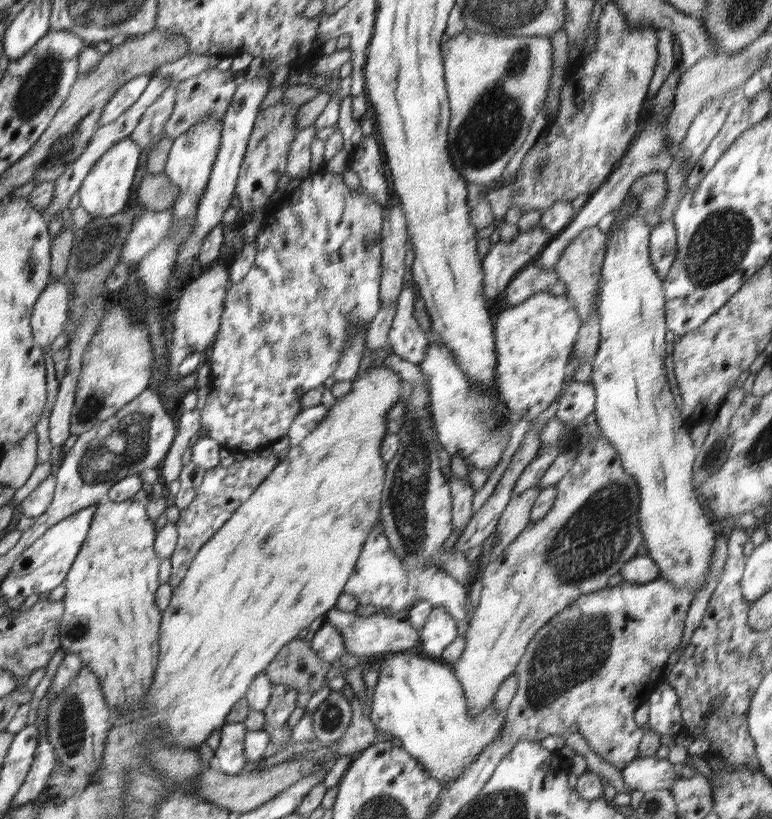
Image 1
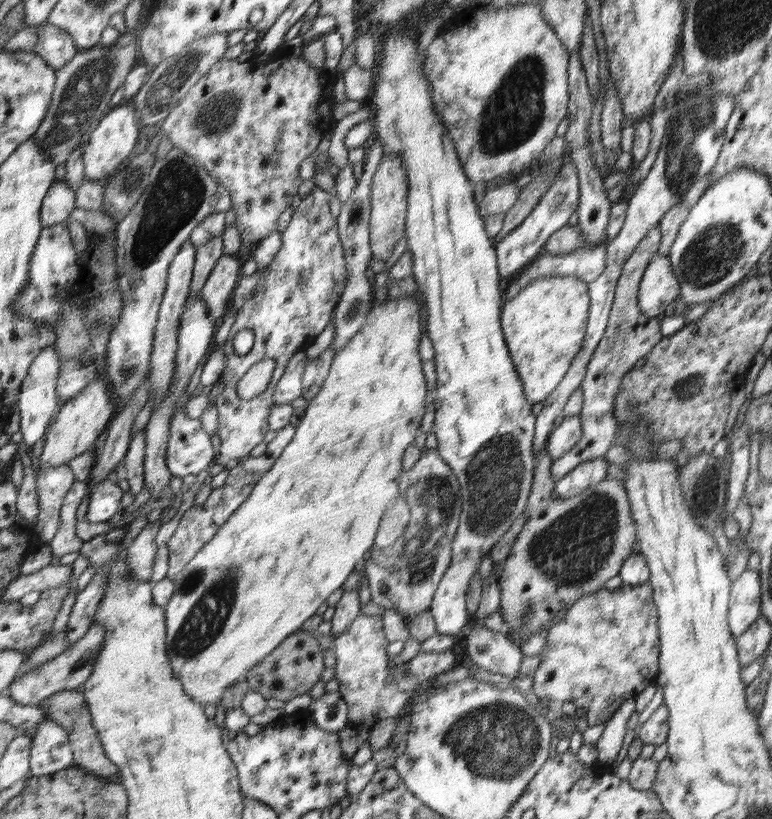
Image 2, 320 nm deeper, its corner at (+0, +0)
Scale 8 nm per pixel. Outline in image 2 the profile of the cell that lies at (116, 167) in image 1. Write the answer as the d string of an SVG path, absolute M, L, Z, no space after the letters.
M129 101L109 109L103 116L100 124L89 134L87 146L81 155L86 181L102 182L132 152L132 148L136 146L136 138L140 134L136 126L136 117L135 107Z

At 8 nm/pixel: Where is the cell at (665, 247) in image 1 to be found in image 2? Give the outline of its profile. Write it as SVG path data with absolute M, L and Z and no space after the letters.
M656 252L656 255L650 259L640 282L638 291L638 309L640 313L644 314L650 320L657 318L658 315L666 311L668 305L680 300L679 291L680 284L672 273L669 255L660 255L660 253Z

